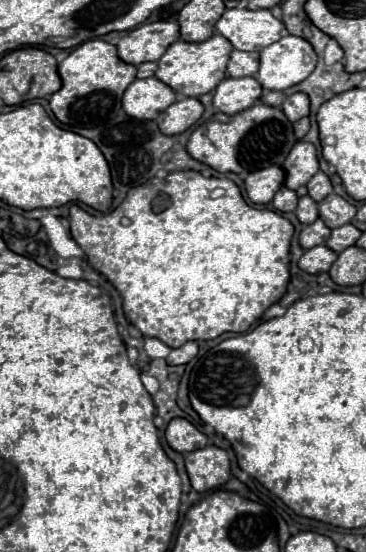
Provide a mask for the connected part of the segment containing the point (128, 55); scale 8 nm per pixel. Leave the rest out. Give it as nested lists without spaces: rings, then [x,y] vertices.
[[[161,20],[133,28],[119,40],[117,50],[123,62],[139,66],[143,62],[157,62],[165,54],[165,50],[177,40],[179,24]]]

